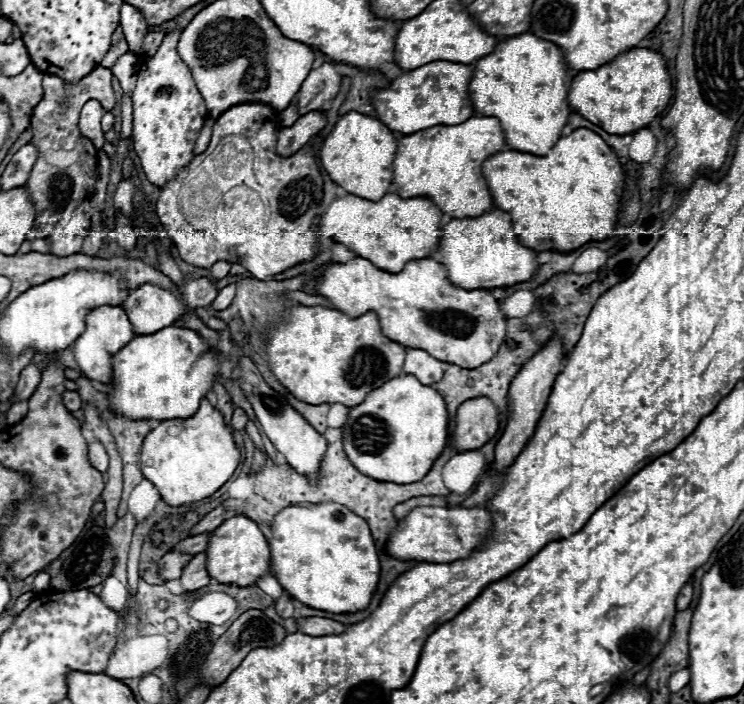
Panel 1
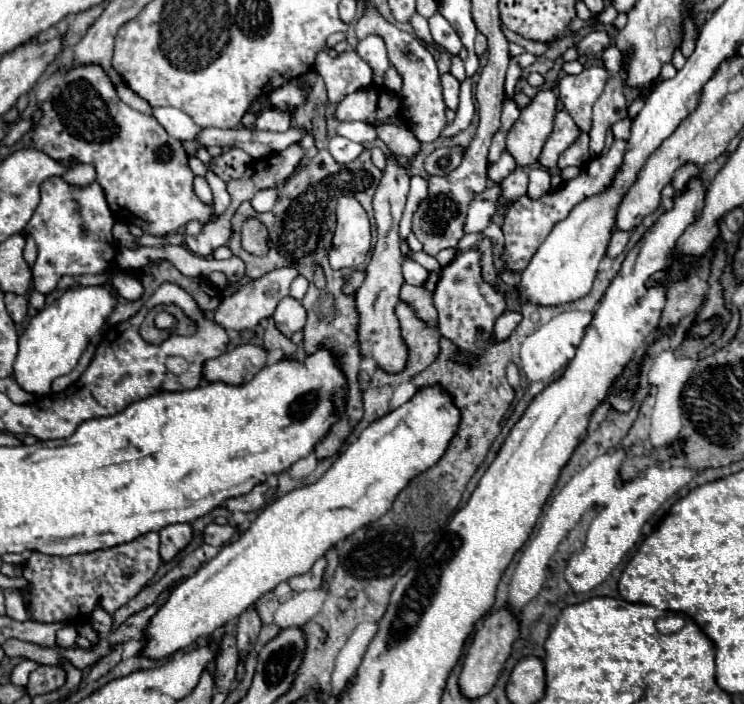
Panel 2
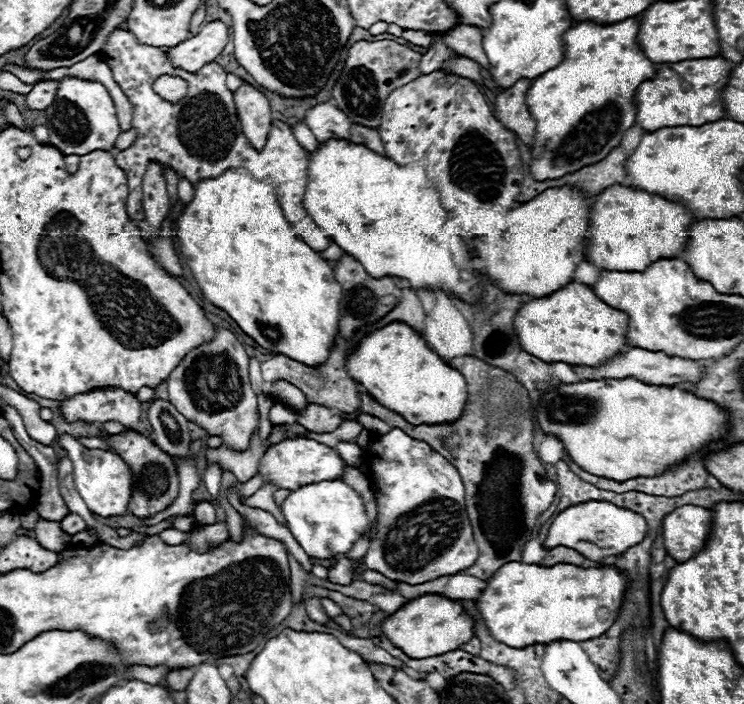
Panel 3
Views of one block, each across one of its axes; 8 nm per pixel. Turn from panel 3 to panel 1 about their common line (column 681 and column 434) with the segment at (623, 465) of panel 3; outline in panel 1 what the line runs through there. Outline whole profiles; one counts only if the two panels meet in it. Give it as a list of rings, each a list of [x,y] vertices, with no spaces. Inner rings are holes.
[[[400,376],[392,378],[378,390],[372,390],[366,400],[354,406],[348,414],[344,424],[344,450],[348,460],[366,476],[382,482],[398,482],[398,484],[412,484],[422,480],[434,460],[442,454],[448,444],[448,410],[444,398],[432,388],[420,384],[414,376]]]

